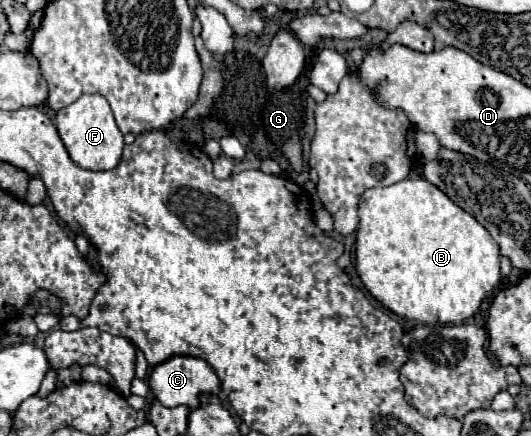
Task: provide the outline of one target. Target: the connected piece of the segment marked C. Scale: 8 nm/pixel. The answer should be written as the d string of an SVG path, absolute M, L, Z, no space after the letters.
M171 356L169 360L151 368L147 382L149 382L149 388L155 394L155 398L169 408L179 406L179 404L197 408L201 392L213 392L213 394L219 392L219 380L217 380L213 368L205 360L195 358L195 356Z

